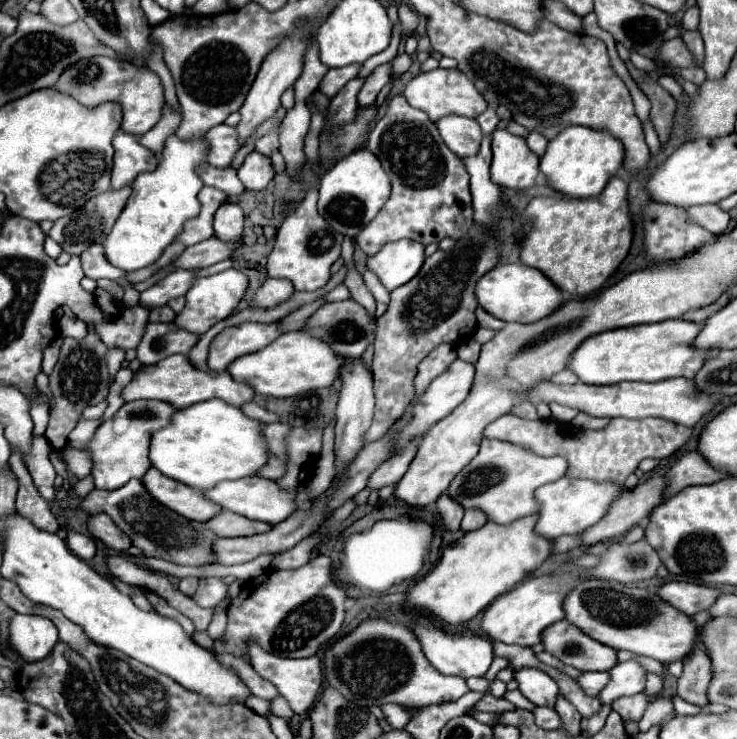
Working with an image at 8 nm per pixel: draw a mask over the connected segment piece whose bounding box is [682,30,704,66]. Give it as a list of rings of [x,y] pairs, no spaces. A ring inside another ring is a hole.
[[[690,30],[690,32],[684,32],[682,34],[684,42],[688,44],[688,50],[694,54],[696,58],[696,66],[702,64],[702,58],[704,58],[704,46],[702,46],[702,36],[698,30]]]

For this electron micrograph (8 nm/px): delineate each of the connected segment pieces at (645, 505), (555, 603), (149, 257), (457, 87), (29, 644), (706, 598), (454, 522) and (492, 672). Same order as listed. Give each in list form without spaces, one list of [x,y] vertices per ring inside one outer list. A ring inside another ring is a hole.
[[[650,478],[640,482],[632,490],[624,490],[608,508],[606,516],[596,524],[584,530],[580,536],[582,546],[592,546],[604,540],[614,540],[624,536],[632,526],[636,526],[642,518],[646,518],[656,504],[662,500],[664,478]]]
[[[540,576],[530,578],[512,588],[510,592],[498,596],[486,610],[480,622],[482,634],[490,640],[498,640],[504,644],[518,644],[518,646],[534,646],[540,642],[540,632],[562,620],[562,600],[564,596],[578,584],[574,576]]]
[[[174,134],[166,138],[158,168],[152,174],[140,174],[132,182],[132,196],[128,198],[126,208],[118,216],[112,232],[104,242],[106,258],[126,272],[150,266],[162,254],[162,250],[180,234],[182,224],[200,212],[198,192],[204,182],[196,174],[196,168],[208,158],[208,142],[202,138],[182,140]]]
[[[436,68],[430,72],[418,74],[416,78],[412,78],[408,82],[404,96],[414,108],[424,110],[432,122],[438,122],[440,118],[444,118],[444,114],[476,118],[482,112],[486,112],[486,108],[488,108],[488,102],[484,102],[484,96],[476,90],[476,86],[472,86],[472,82],[468,82],[468,78],[464,78],[464,74],[460,74],[458,68],[452,68],[452,70]]]
[[[16,614],[10,620],[10,642],[24,660],[36,662],[52,652],[58,642],[58,630],[44,616]]]
[[[666,582],[658,590],[660,598],[668,602],[670,606],[676,606],[676,610],[692,616],[700,610],[708,610],[710,604],[718,598],[718,590],[710,586],[690,584],[690,582]]]
[[[442,496],[438,502],[436,502],[436,510],[440,514],[440,520],[442,520],[442,526],[450,532],[458,532],[460,530],[460,520],[462,520],[462,514],[464,510],[450,498],[450,496]]]
[[[495,657],[484,678],[486,678],[489,682],[492,682],[500,670],[508,667],[510,667],[508,660],[505,658]]]

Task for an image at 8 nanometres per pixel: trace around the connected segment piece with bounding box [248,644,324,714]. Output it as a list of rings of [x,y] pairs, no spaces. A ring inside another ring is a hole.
[[[252,644],[248,650],[252,668],[266,678],[268,682],[272,682],[278,692],[288,700],[288,704],[292,706],[292,710],[296,714],[308,714],[308,710],[312,708],[312,702],[316,702],[320,690],[322,690],[322,680],[324,680],[324,672],[322,672],[322,660],[318,656],[310,656],[304,660],[292,660],[292,658],[280,658],[274,654],[268,654],[264,650],[260,650],[260,646]]]

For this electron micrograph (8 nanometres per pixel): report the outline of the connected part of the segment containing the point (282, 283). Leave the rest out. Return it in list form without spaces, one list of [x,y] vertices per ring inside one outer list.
[[[268,278],[256,292],[254,296],[254,306],[262,306],[262,308],[274,308],[282,302],[286,302],[290,296],[294,294],[294,286],[288,280],[276,280],[276,278]]]

